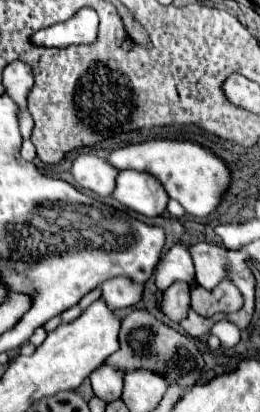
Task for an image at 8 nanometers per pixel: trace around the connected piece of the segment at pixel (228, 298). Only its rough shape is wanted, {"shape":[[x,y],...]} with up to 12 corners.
{"shape":[[229,279],[211,291],[193,287],[191,307],[203,317],[236,312],[242,294]]}

